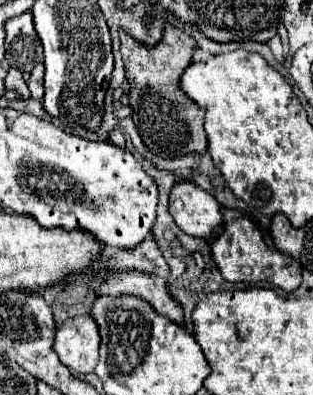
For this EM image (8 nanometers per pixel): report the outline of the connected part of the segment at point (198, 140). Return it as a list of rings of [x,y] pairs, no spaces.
[[[170,24],[166,26],[164,38],[156,48],[146,48],[126,32],[120,32],[120,52],[126,66],[126,78],[130,82],[130,106],[132,118],[140,136],[158,136],[150,140],[146,146],[154,154],[162,154],[164,158],[180,158],[186,154],[204,154],[206,152],[206,132],[204,132],[204,114],[178,90],[178,82],[186,66],[190,64],[192,50],[196,42],[174,30]]]

